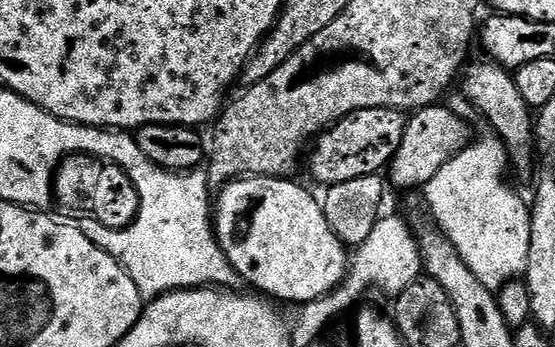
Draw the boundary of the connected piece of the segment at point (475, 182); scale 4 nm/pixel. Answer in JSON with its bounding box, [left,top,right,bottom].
[422,134,532,290]

